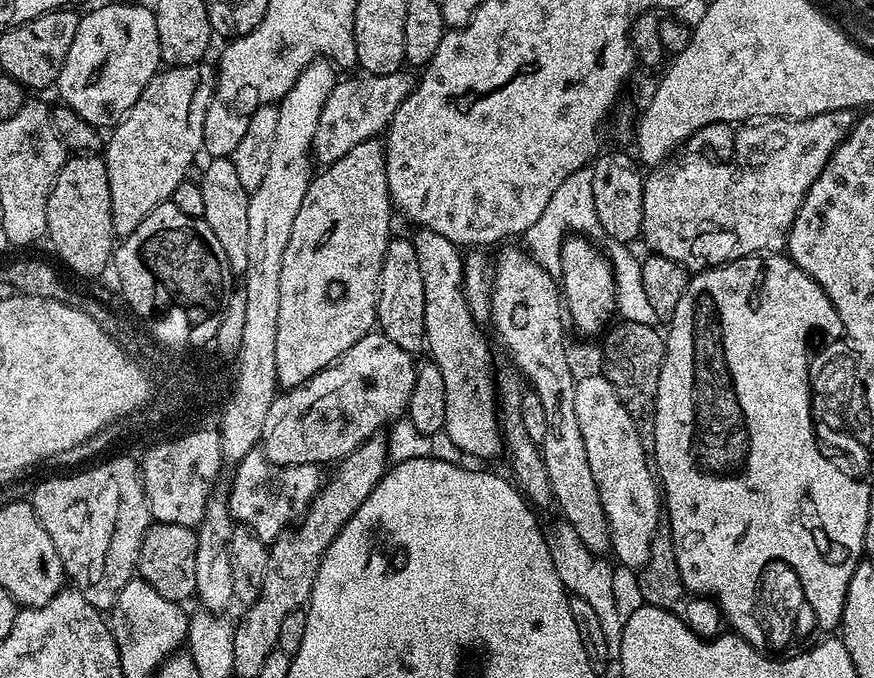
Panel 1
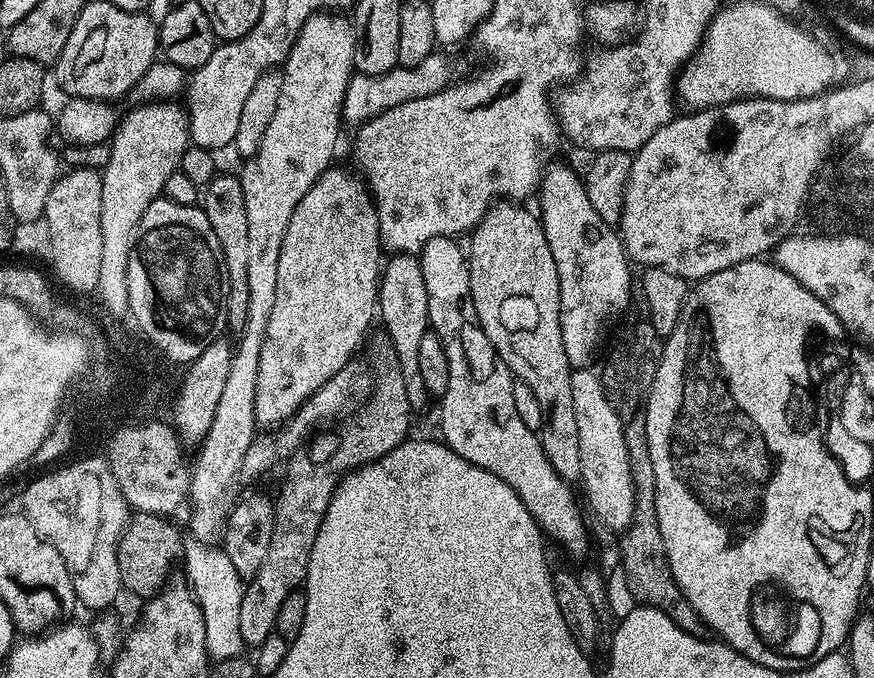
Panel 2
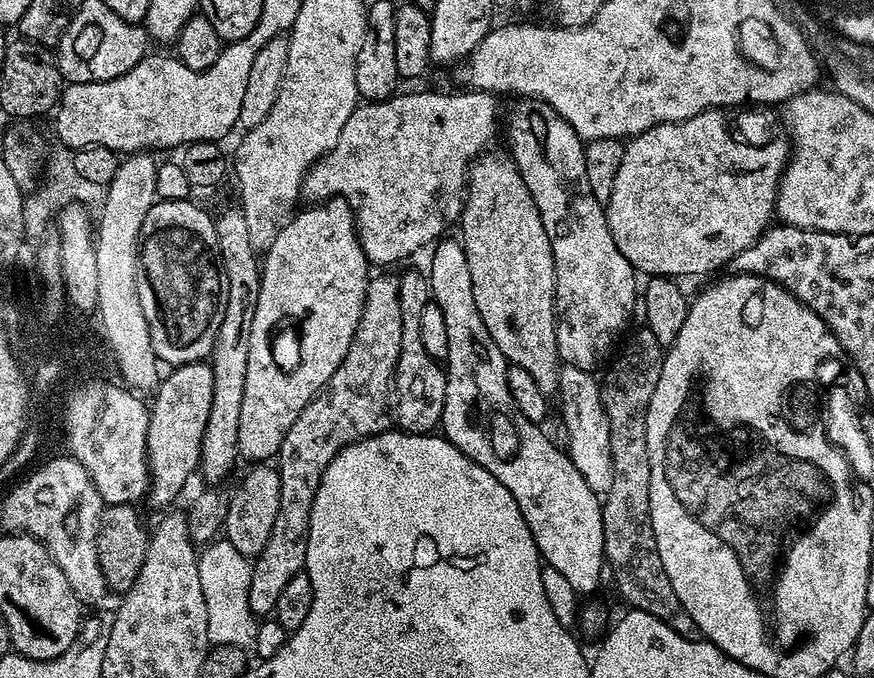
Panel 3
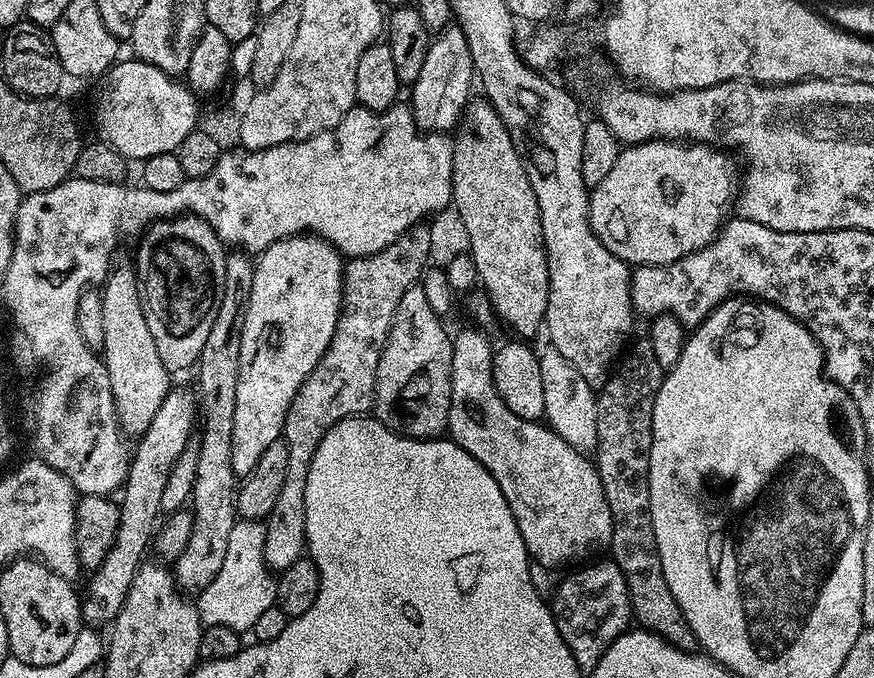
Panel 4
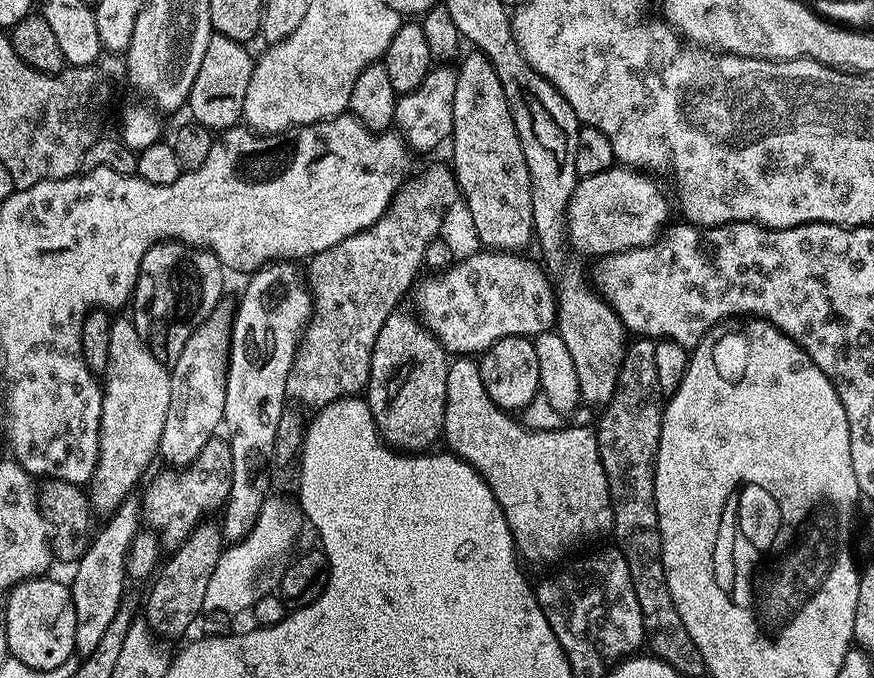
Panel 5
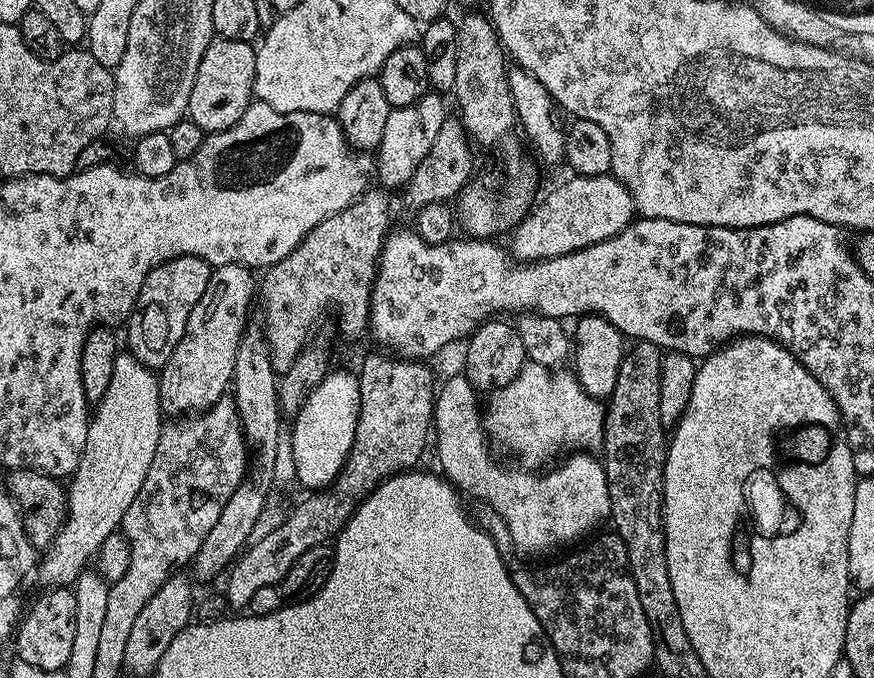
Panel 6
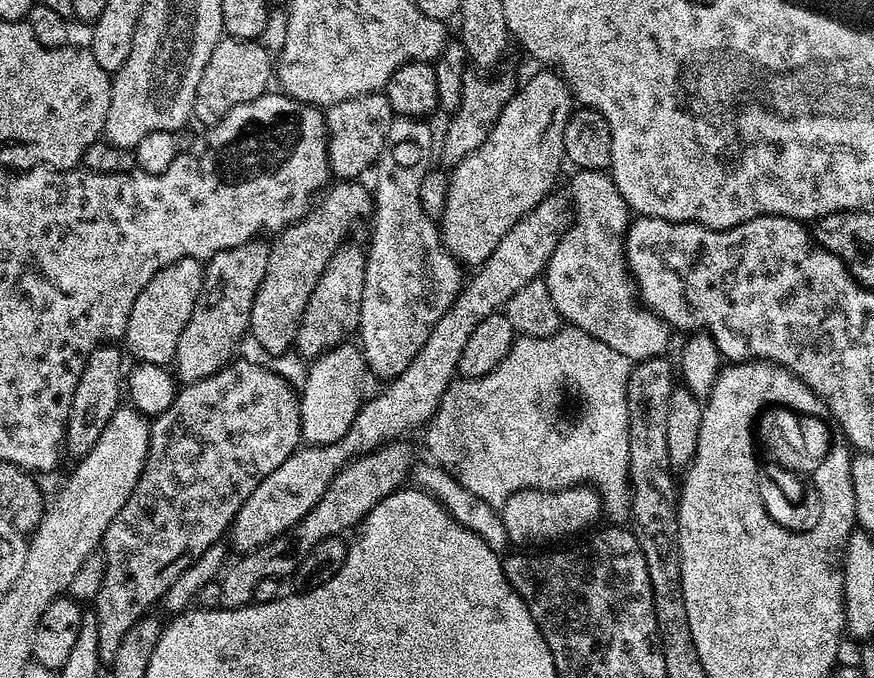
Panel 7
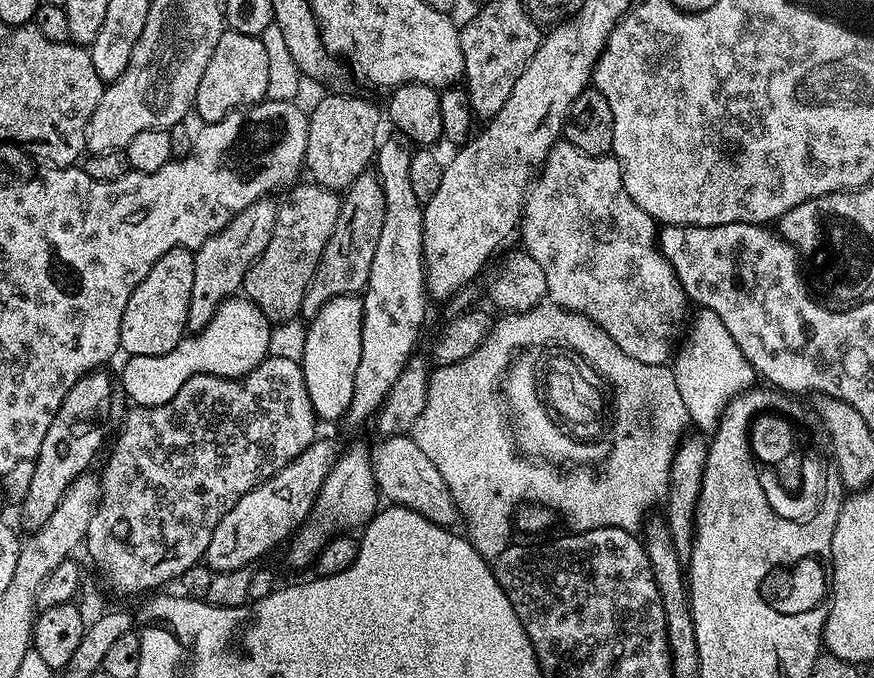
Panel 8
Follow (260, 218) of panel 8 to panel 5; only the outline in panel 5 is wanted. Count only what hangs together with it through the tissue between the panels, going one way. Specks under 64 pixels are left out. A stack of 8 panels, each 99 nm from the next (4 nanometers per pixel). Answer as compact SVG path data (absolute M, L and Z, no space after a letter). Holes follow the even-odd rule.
M222 300L218 307L204 321L202 327L190 336L182 348L181 354L171 363L170 407L166 412L166 425L163 426L159 455L172 468L189 467L206 446L206 442L215 437L215 432L223 425L226 406L225 378L228 369L229 346L232 340L233 305Z

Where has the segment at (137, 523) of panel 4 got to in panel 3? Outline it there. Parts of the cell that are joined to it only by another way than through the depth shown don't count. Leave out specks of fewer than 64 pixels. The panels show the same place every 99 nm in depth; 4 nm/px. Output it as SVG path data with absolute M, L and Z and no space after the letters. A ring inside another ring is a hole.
M208 362L199 364L181 364L173 367L172 372L161 379L154 395L150 400L148 414L148 433L146 446L148 447L148 491L146 504L152 508L167 509L176 500L176 495L188 484L188 479L197 475L202 452L202 434L206 430L206 418L210 418L210 402L214 402L214 374L212 365Z

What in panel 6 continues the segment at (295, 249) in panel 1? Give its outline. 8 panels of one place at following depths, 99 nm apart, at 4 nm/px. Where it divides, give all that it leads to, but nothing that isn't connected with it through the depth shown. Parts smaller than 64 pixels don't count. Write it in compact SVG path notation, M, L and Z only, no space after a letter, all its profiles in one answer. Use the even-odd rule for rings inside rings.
M254 322L247 325L247 331L241 338L240 346L237 350L236 368L233 371L232 381L234 390L234 399L236 409L240 415L240 426L244 430L244 438L250 449L250 456L255 463L251 465L250 471L245 475L244 481L236 487L234 494L230 496L230 502L226 502L226 506L222 506L222 514L218 517L218 522L214 522L214 527L210 529L210 534L206 534L206 542L202 542L202 546L198 550L194 561L194 569L196 568L195 579L212 580L216 575L225 573L229 566L235 561L236 557L248 547L253 539L256 531L256 523L258 518L264 513L264 509L269 507L268 487L274 481L274 472L269 466L276 463L276 451L282 443L280 436L280 420L282 421L282 413L280 410L280 397L278 395L278 373L272 369L272 356L268 353L268 341L264 339L264 329L259 323Z

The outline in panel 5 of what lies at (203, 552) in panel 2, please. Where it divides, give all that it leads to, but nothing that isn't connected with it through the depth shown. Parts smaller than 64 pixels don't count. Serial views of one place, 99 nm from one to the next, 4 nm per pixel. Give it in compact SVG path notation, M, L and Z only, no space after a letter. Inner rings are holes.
M276 494L269 495L254 526L244 535L244 539L229 543L218 558L218 566L214 566L214 575L206 589L204 612L247 613L262 594L260 575L264 567L274 563L291 546L295 536L296 528L292 525L287 502Z

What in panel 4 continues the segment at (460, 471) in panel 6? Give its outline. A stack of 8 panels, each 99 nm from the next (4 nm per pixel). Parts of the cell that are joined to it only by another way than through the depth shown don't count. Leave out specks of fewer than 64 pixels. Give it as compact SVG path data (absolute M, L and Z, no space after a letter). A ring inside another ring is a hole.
M464 328L460 333L455 333L452 342L452 405L447 435L496 479L510 506L510 514L514 514L514 522L518 522L518 530L522 534L522 542L526 542L529 557L551 570L567 569L592 558L587 556L594 555L599 548L607 549L611 545L612 515L602 490L600 475L595 463L585 453L574 450L570 442L559 438L544 440L546 428L543 423L518 418L518 414L514 414L506 402L502 402L494 386L493 355L494 344L478 329Z

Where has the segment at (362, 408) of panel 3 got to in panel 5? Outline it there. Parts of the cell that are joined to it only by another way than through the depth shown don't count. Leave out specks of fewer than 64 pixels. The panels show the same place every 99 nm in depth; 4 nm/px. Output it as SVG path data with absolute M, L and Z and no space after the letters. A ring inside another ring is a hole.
M447 163L432 164L421 176L415 176L396 193L387 214L378 218L374 226L338 242L338 246L316 253L307 261L306 283L312 294L314 311L286 382L289 401L297 400L311 410L319 410L330 402L341 400L343 396L360 396L367 389L370 354L374 354L378 330L382 330L382 322L386 322L386 318L401 307L400 299L403 296L405 299L421 275L427 247L440 236L447 207L461 199L456 176Z

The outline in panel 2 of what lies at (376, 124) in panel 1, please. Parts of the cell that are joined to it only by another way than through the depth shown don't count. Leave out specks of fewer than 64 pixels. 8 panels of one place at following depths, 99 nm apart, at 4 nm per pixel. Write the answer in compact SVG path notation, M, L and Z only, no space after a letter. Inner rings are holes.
M443 51L431 52L418 66L391 68L386 74L377 76L353 75L346 86L344 99L344 114L342 117L345 125L359 126L372 120L378 114L390 110L394 106L402 106L402 102L414 102L418 98L430 98L430 94L438 94L443 88L448 88L457 79L458 73L448 56L443 56Z

